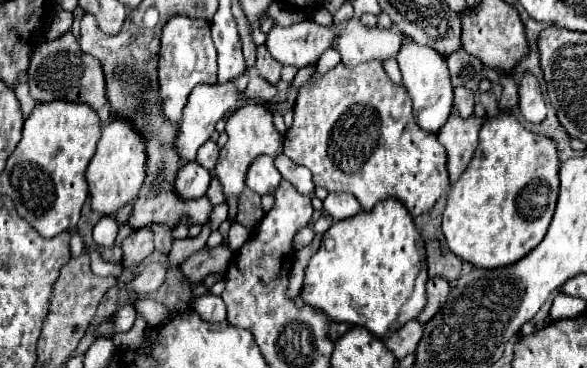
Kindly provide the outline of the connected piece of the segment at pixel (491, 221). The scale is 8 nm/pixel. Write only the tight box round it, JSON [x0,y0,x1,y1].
[442,115,560,269]

